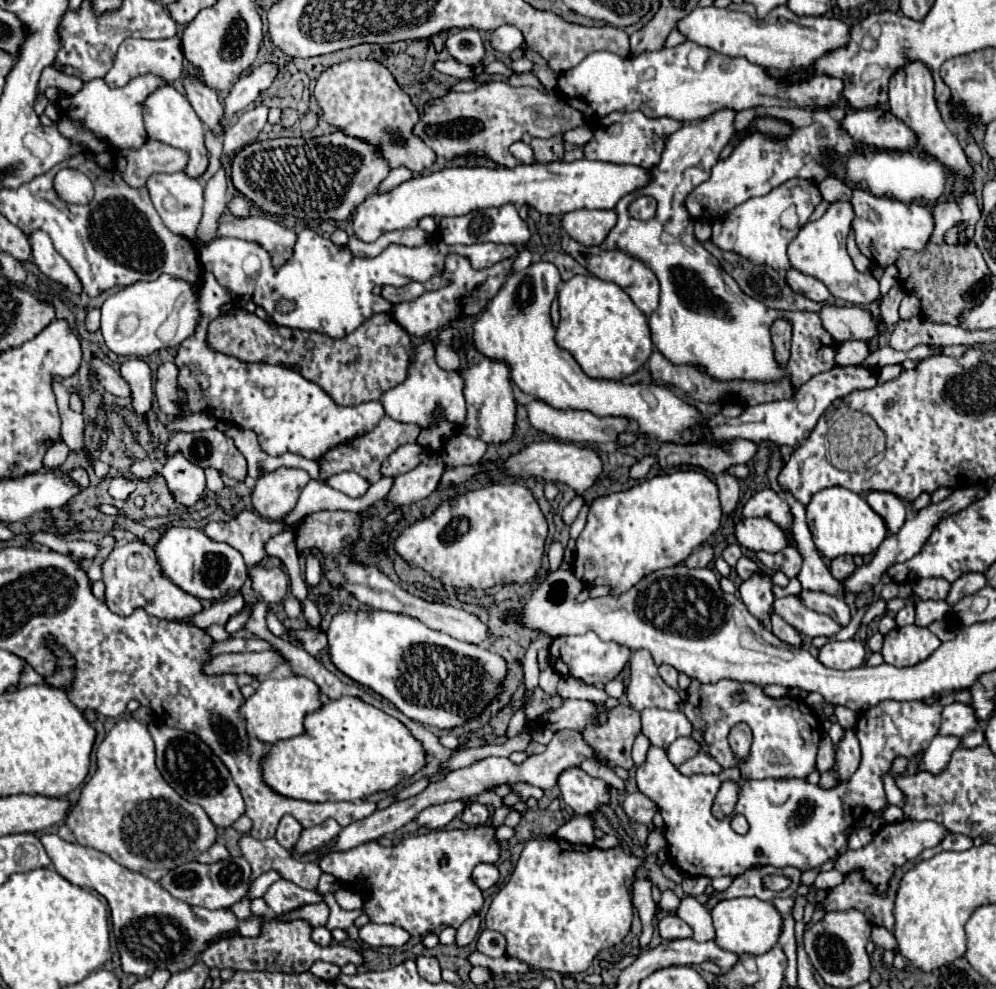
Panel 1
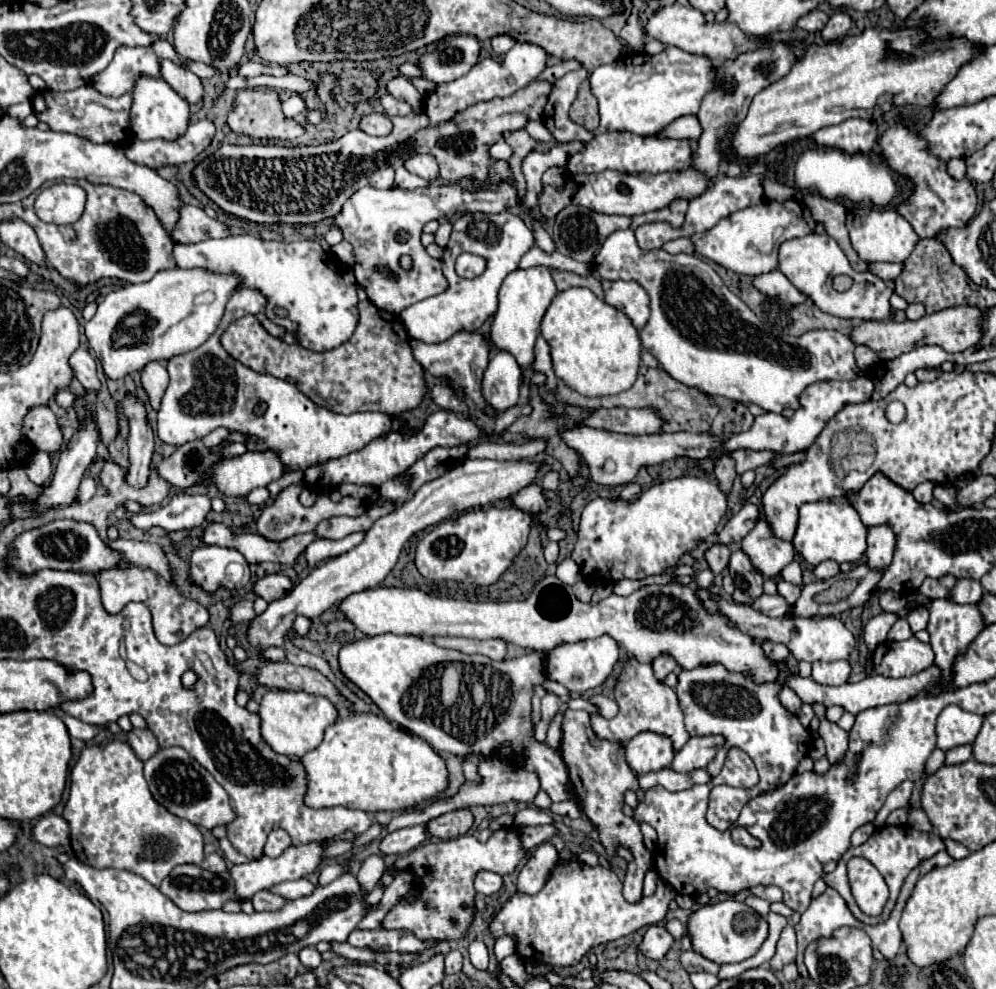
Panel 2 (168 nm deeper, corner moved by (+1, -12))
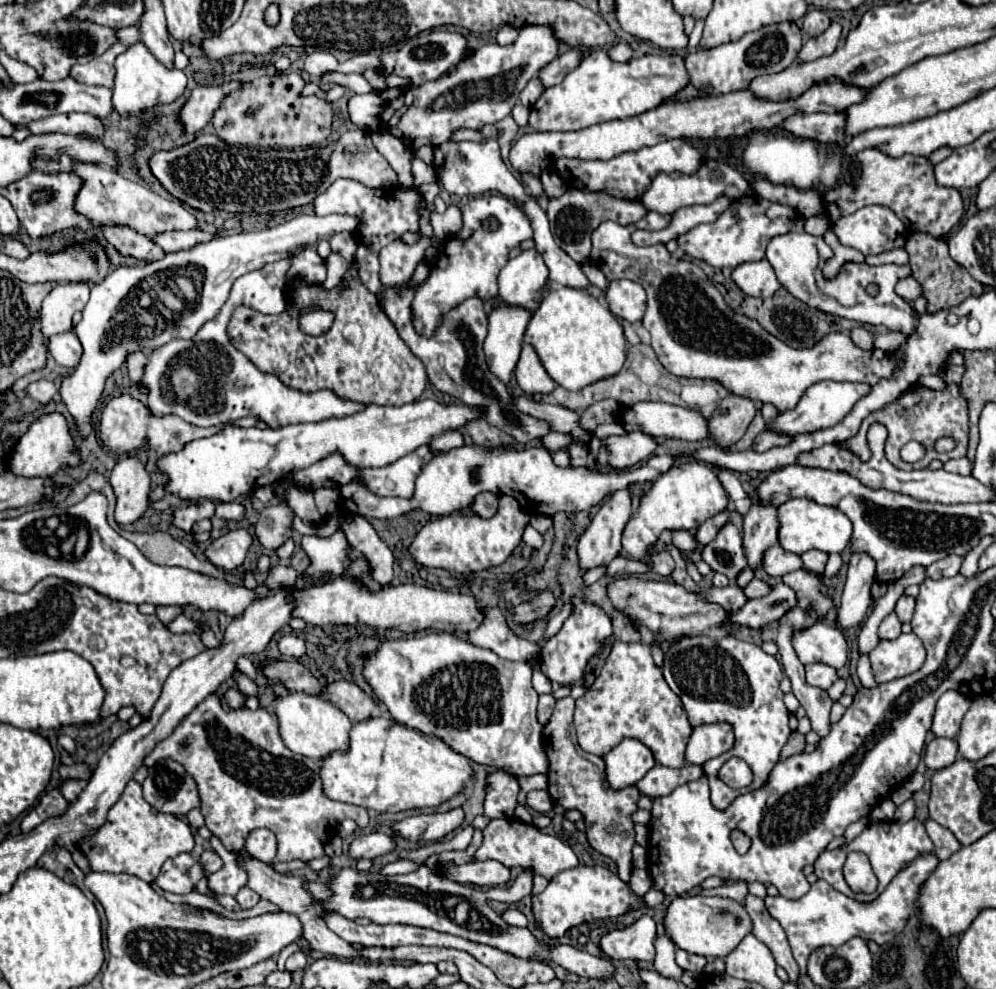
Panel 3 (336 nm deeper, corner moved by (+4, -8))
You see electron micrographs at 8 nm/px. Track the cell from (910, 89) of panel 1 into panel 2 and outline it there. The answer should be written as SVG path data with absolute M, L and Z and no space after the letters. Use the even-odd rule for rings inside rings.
M910 120L898 122L890 130L886 130L878 140L878 148L884 162L888 162L888 166L896 174L912 180L914 184L912 194L904 202L900 202L896 210L912 224L920 238L936 238L938 232L946 228L960 228L968 224L968 220L976 212L978 202L972 182L968 178L950 178L950 174L946 172L946 162L940 162L936 156L928 154L928 144L910 128Z

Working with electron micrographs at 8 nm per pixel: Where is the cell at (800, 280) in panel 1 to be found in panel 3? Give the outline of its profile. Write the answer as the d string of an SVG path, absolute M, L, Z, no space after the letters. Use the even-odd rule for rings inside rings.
M767 260L761 262L745 262L737 266L731 274L737 286L749 296L773 296L781 284Z

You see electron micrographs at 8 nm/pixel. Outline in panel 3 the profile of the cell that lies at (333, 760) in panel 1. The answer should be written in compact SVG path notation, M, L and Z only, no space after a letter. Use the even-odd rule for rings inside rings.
M367 718L353 724L347 752L335 750L327 754L319 770L327 798L377 812L439 806L461 792L471 774L469 758L453 752L441 738L421 734L387 718Z

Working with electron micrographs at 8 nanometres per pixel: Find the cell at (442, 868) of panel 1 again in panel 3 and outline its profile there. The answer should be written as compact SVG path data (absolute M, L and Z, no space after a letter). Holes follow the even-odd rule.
M497 818L489 822L489 826L483 830L483 844L475 852L475 860L497 860L507 868L533 868L535 874L545 876L547 880L551 880L557 872L575 868L579 864L575 852L563 840L551 834L543 834L535 826L523 824L515 818Z

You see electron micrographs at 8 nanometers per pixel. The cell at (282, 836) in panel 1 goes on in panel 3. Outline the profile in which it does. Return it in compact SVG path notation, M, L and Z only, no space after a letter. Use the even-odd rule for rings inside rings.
M253 830L245 842L245 848L253 858L271 864L277 854L277 838L271 830Z

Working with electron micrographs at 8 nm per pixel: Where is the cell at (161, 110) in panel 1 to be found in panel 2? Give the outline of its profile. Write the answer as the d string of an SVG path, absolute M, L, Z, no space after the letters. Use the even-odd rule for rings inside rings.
M140 74L134 82L132 90L132 108L130 108L130 130L138 140L154 140L154 138L164 138L164 140L174 140L180 134L184 134L190 118L188 110L188 100L174 92L164 78L152 78L146 74Z

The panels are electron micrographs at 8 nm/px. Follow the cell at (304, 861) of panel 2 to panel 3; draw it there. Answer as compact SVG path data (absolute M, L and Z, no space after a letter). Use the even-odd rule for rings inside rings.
M213 836L211 838L211 846L213 850L221 856L223 860L223 868L209 874L209 888L215 890L217 894L229 894L229 896L235 896L245 884L247 884L247 870L239 866L239 856L245 856L249 858L249 852L241 852L241 854L235 854L235 852L229 852L221 846L221 842Z

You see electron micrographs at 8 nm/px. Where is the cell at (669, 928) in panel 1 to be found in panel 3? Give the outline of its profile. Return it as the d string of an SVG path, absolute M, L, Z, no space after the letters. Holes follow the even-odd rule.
M641 916L635 924L623 928L623 930L613 930L607 936L601 938L601 950L611 958L611 960L645 960L651 962L655 958L655 920L651 916Z

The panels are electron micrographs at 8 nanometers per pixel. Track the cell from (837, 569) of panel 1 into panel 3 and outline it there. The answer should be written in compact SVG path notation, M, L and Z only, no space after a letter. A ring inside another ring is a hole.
M809 550L809 552L805 552L803 556L801 556L801 560L803 560L803 566L809 570L809 572L813 572L813 574L823 574L823 570L825 570L825 564L827 564L827 554L825 552L821 552L821 550Z

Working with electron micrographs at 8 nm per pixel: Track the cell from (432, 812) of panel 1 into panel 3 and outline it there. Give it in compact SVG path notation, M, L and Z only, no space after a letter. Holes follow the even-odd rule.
M373 832L367 836L359 836L353 840L349 852L353 858L379 858L383 854L389 854L391 850L395 850L397 846L397 838L391 834L383 834L383 832Z

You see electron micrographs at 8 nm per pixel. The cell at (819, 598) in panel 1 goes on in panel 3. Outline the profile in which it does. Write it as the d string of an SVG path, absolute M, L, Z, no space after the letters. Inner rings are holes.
M729 584L727 588L709 588L707 598L709 602L717 602L725 610L733 610L733 612L741 610L749 602L749 598L745 596L745 590L737 584Z

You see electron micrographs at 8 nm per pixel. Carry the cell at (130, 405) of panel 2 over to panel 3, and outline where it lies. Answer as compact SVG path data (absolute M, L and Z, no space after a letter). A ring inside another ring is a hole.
M137 454L123 456L115 464L109 482L117 496L115 522L117 524L135 522L149 508L147 504L149 474L145 470L145 464L139 460Z

